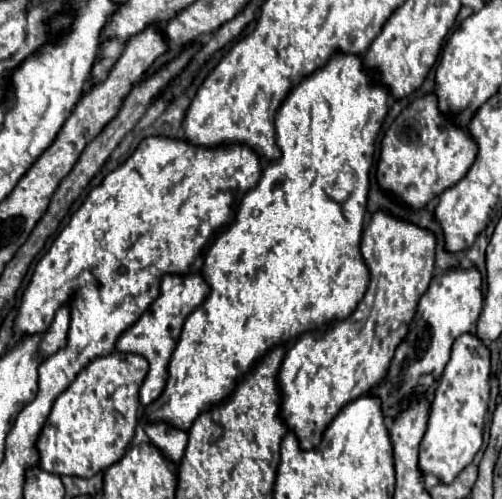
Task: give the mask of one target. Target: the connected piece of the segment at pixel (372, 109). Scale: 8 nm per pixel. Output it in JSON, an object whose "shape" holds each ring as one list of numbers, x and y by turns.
{"shape":[[336,51,330,61,316,69,312,75,304,77,290,93,288,97,282,101,278,113,276,113,276,143,282,151,280,159,276,161,270,161,266,167,264,167,264,173,262,173,262,179,258,181,258,185,254,189,250,189,242,201,240,201,240,207,238,207,238,213,236,213,236,223,232,223,228,227,228,231,224,231,210,247,208,255,206,255,206,261,204,261,204,267,202,267,202,275,204,279,208,281,210,285,210,295,208,299,198,305,190,315,188,319,184,321,184,329,182,329,182,335,180,335,180,341,178,341,178,347,172,355,172,361,170,361,170,377,168,377,168,383,166,383,166,389,164,393,150,405,146,407,146,417,148,421,168,421,172,423,174,427,180,427,180,429,190,429,192,421,202,413,202,411,208,411,214,403,220,403,224,397,228,397,236,385,236,381,254,367,254,361,262,359,274,345,278,343,288,343,288,341,294,341,296,337,300,337,304,331,308,329,320,329,324,327,328,321,332,319,344,319,348,317,358,301,364,297,366,289,368,289,368,283,370,283,370,271,368,271,368,265,360,253,360,239,362,239,362,227,364,227,364,215,366,215,366,201,368,201,368,191,370,191,370,169,372,169,372,163,374,163,374,143,376,143,376,137,378,137,378,131,382,129,382,123,388,115,388,99,390,99,390,89,378,81,378,75,374,71,368,71,364,61,362,61,362,55,354,55,354,53,342,53,342,51]]}

